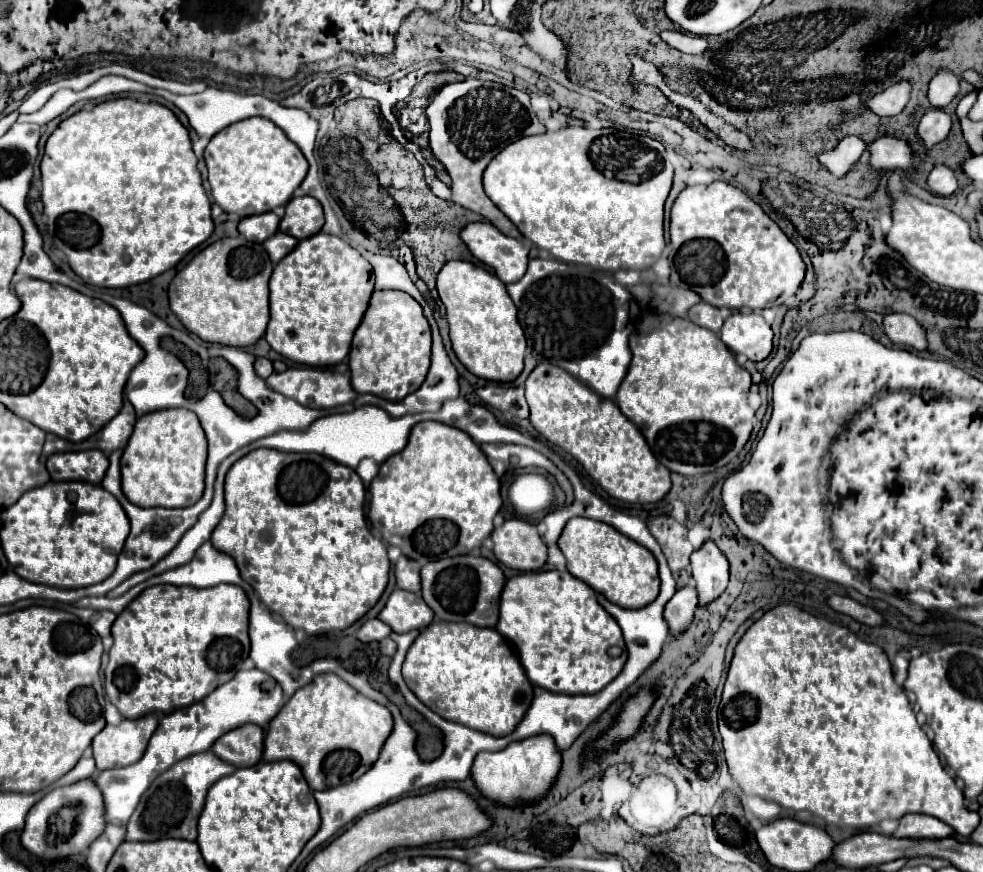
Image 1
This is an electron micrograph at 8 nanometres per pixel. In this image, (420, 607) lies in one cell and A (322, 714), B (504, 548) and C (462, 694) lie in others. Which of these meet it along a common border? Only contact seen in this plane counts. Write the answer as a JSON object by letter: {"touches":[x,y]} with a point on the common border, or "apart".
{"A":"apart","B":"apart","C":{"touches":[427,626]}}

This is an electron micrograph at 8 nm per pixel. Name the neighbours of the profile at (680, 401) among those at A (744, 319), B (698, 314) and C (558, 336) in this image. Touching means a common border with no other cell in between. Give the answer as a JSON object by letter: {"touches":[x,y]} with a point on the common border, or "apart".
{"A":{"touches":[725,344]},"B":{"touches":[701,326]},"C":{"touches":[628,366]}}

